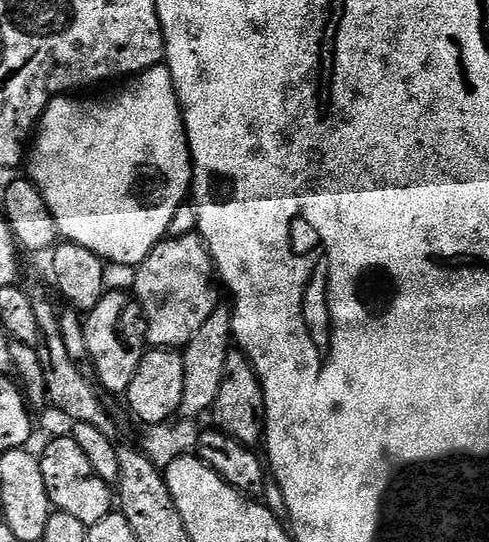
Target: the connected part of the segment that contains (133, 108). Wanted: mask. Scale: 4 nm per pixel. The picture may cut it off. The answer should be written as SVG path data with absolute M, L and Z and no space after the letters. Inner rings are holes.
M164 64L152 66L142 74L136 75L124 84L118 85L114 94L105 94L102 98L81 98L85 96L62 96L53 98L41 114L41 121L37 123L35 133L31 138L31 145L27 150L27 177L34 182L55 224L57 233L66 242L73 242L77 246L95 252L106 263L127 264L138 267L141 261L155 249L157 243L168 235L168 225L175 214L175 210L186 201L191 190L193 180L193 159L189 156L189 139L185 137L185 120L177 101L177 93L169 75L169 68Z

